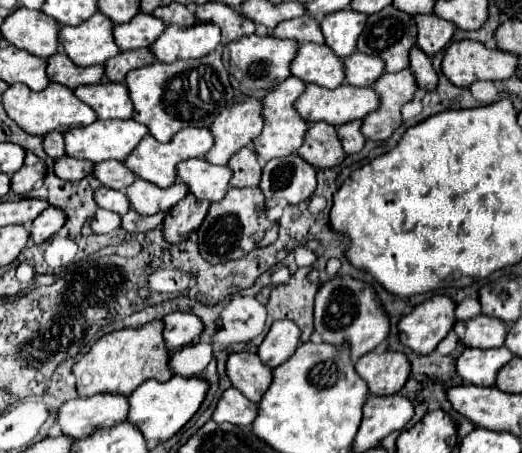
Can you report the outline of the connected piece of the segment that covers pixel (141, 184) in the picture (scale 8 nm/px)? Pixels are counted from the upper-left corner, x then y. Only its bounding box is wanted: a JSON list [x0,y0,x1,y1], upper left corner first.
[127,178,189,216]

